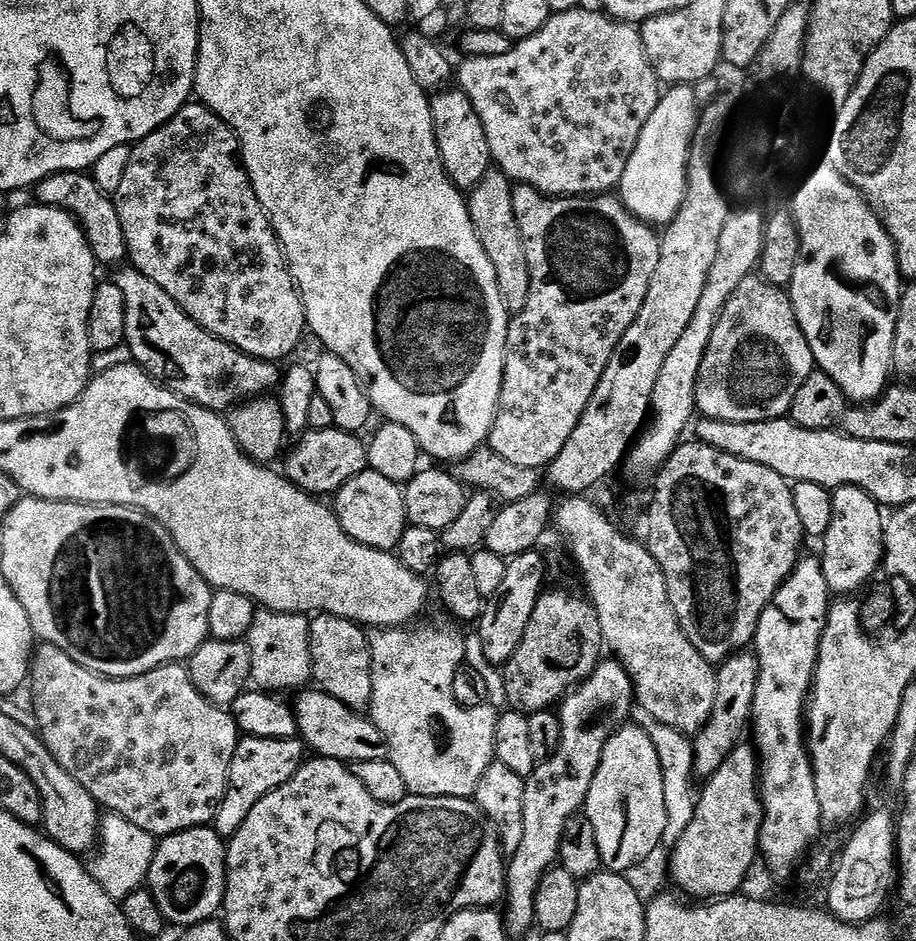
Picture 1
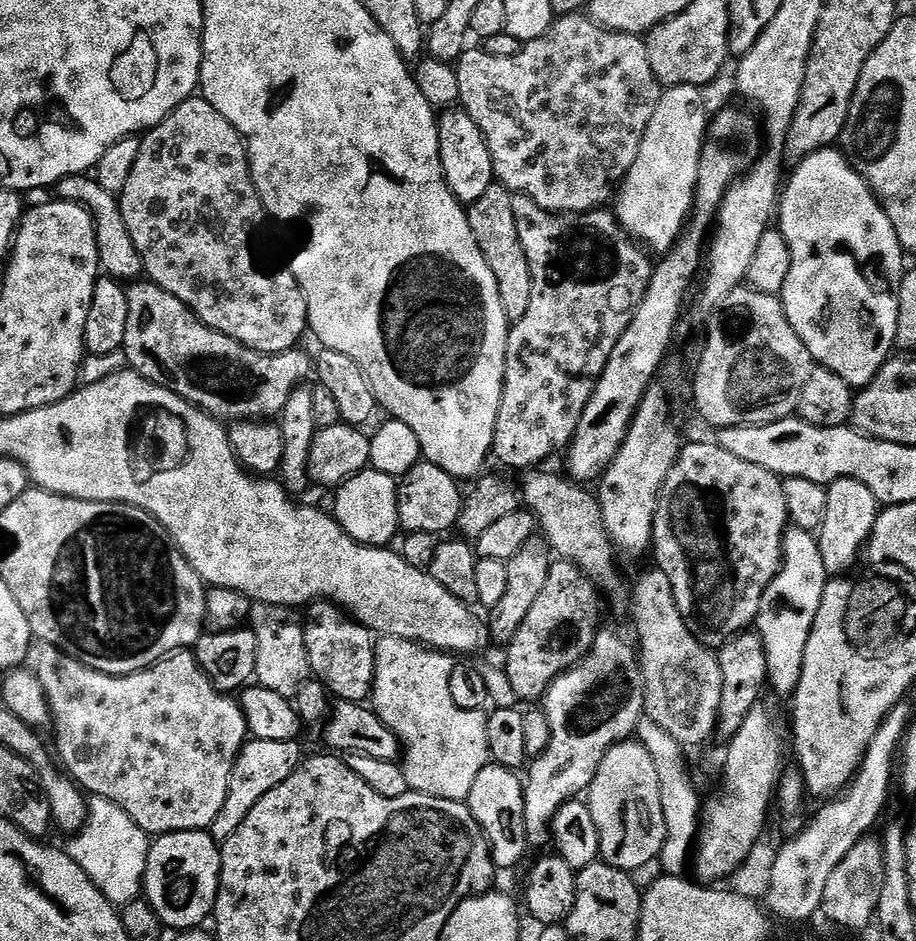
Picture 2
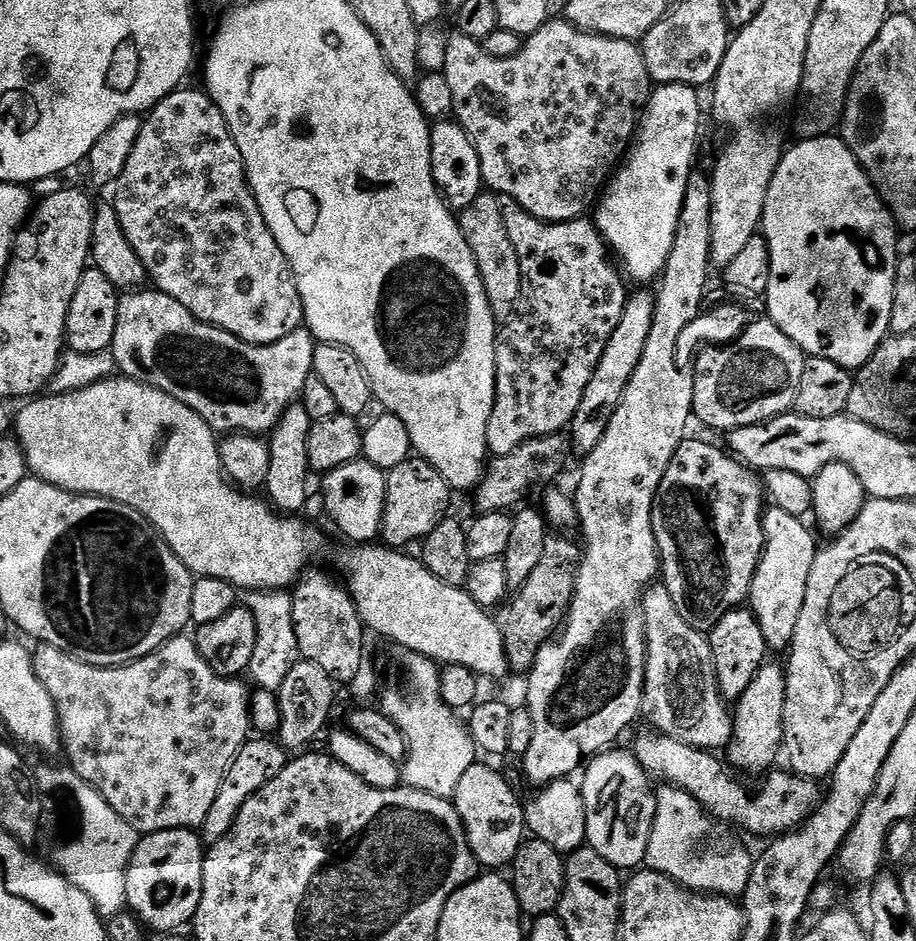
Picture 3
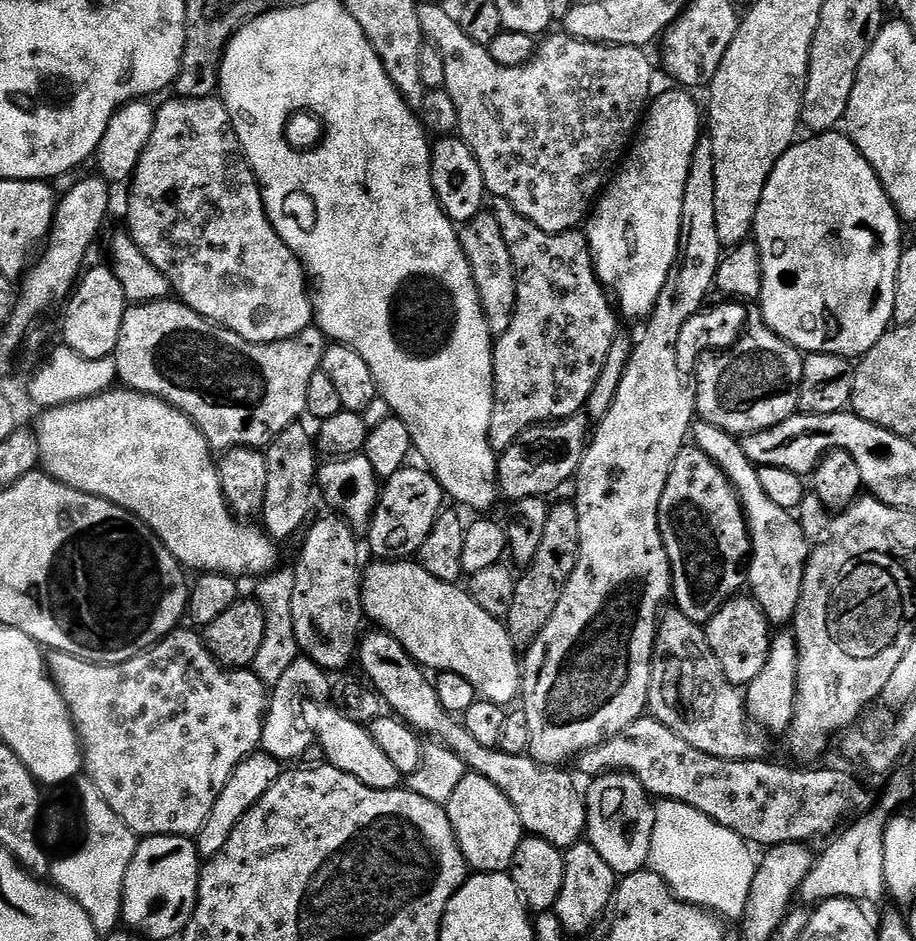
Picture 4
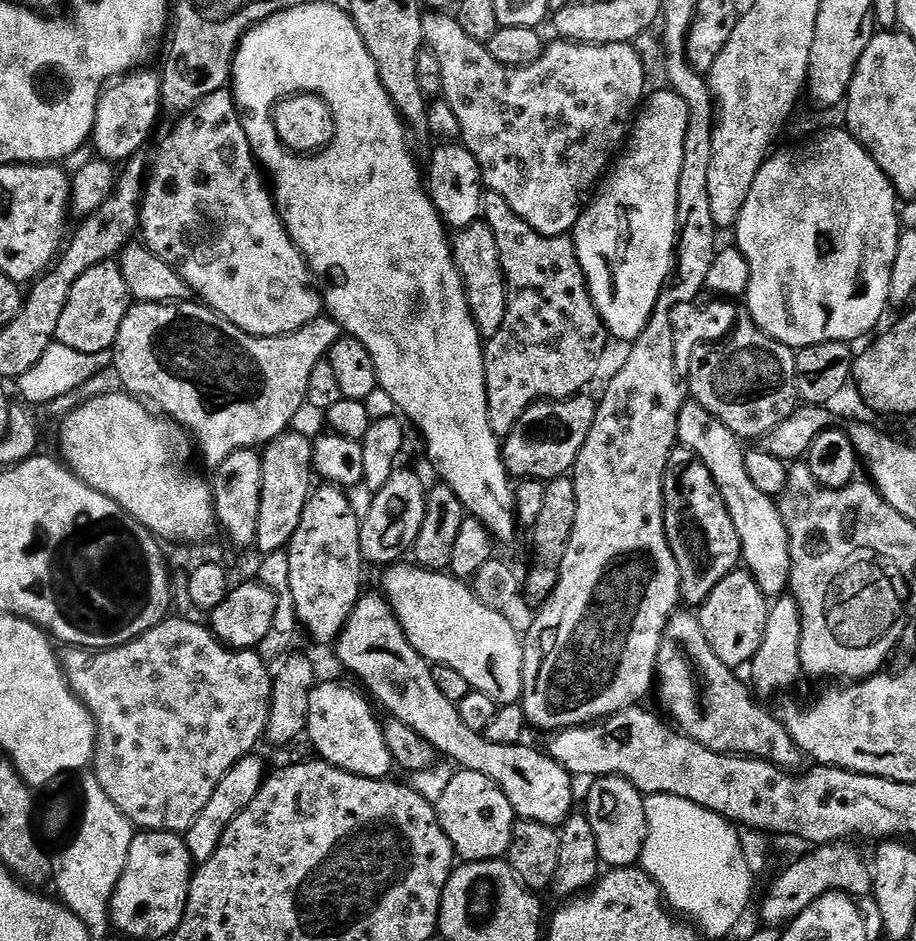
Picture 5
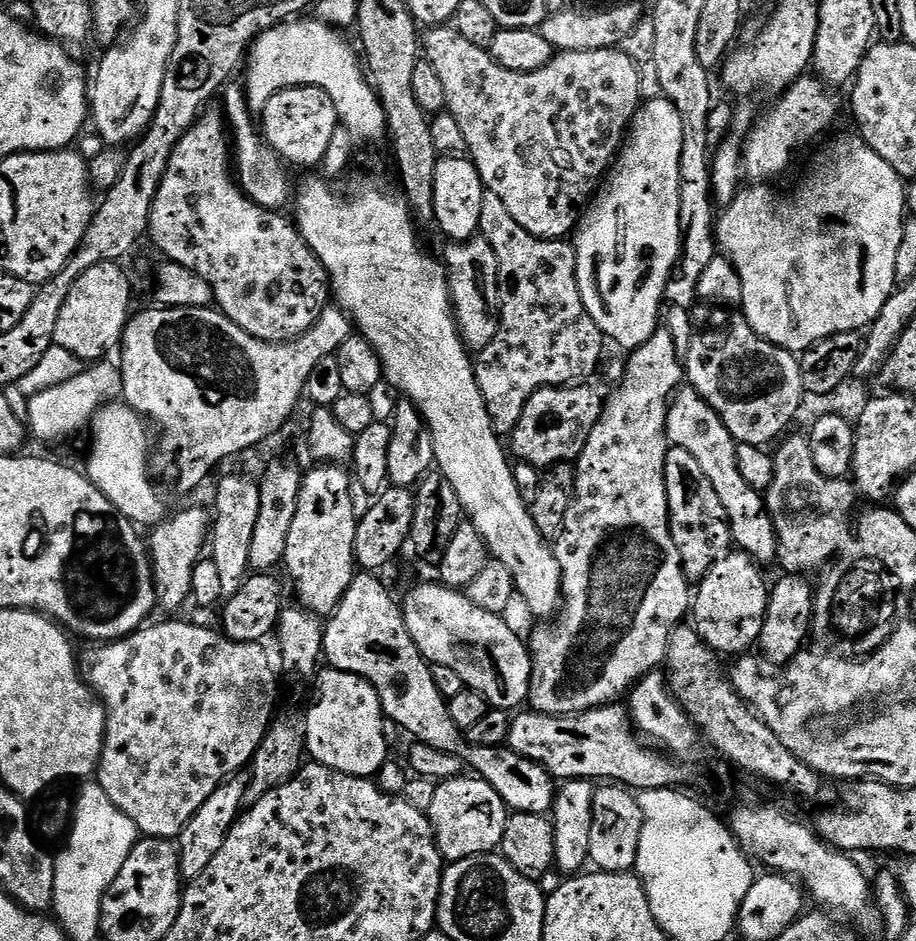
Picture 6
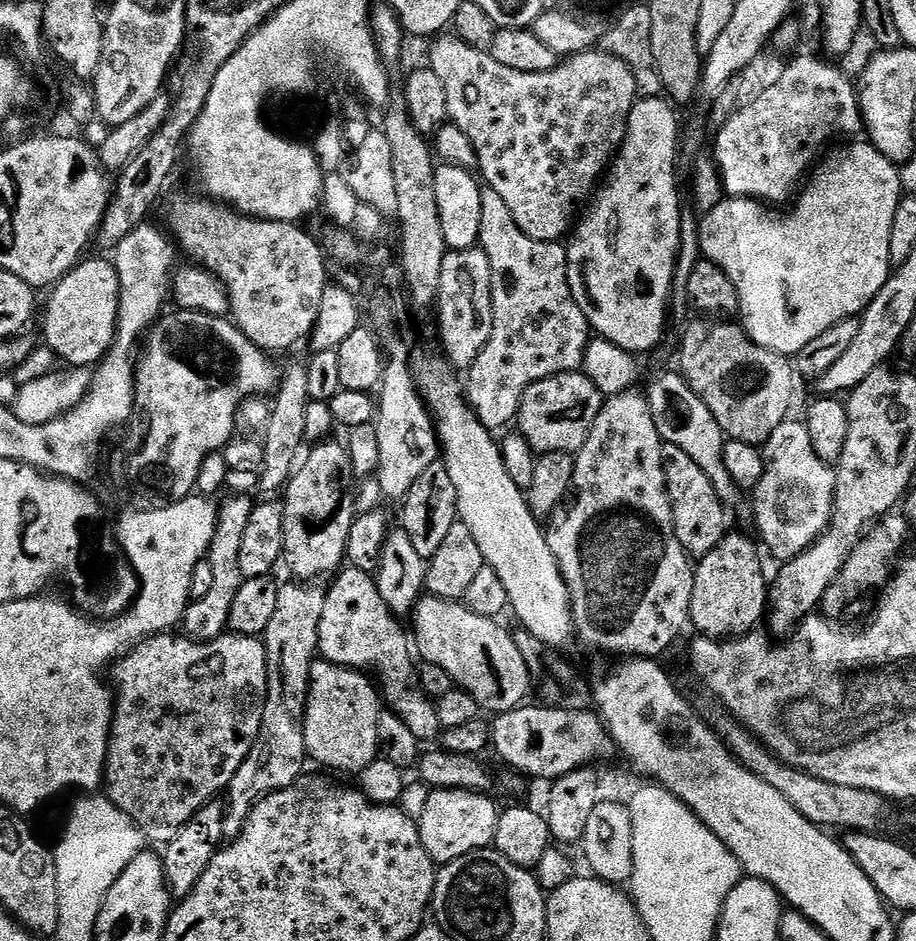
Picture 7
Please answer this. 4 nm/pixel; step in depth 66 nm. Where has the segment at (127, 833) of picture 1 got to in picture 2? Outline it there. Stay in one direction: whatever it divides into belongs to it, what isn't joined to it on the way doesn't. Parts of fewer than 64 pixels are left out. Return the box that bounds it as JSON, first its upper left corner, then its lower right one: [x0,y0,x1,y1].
[66,796,149,905]

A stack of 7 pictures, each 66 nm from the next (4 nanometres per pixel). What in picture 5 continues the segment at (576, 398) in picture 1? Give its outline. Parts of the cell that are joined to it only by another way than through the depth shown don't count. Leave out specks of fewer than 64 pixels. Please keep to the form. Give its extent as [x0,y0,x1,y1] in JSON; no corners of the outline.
[482,191,610,438]

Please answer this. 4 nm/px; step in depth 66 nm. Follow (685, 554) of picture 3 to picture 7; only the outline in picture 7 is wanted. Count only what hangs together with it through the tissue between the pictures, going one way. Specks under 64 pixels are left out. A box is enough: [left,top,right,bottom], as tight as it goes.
[664,444,726,558]

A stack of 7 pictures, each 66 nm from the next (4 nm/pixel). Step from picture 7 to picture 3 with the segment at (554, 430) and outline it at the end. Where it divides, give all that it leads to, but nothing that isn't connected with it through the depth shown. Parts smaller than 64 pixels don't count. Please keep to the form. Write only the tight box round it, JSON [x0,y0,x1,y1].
[476,435,574,512]

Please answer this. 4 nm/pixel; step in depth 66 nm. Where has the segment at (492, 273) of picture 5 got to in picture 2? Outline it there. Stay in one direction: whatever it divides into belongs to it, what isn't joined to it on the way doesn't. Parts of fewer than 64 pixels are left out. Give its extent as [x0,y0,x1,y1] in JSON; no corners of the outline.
[466,186,532,321]

